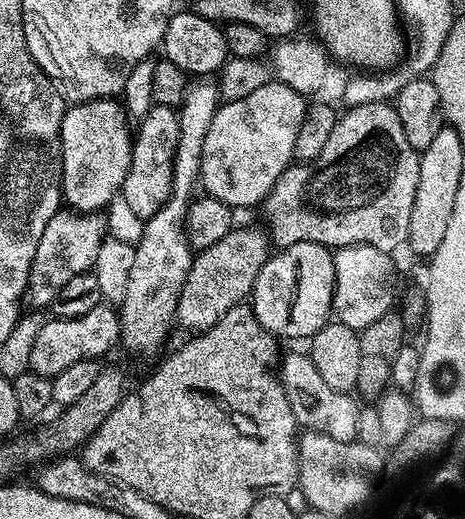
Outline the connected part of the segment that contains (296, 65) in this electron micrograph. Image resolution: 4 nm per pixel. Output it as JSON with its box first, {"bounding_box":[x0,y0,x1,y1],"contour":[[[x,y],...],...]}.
{"bounding_box":[217,36,329,102],"contour":[[[292,36],[276,41],[270,47],[269,59],[271,66],[275,69],[275,74],[271,74],[269,67],[263,63],[262,57],[257,58],[237,58],[228,57],[227,63],[217,75],[217,85],[219,87],[219,97],[223,102],[241,100],[241,96],[249,96],[256,88],[261,88],[266,82],[284,82],[289,88],[293,88],[297,93],[304,96],[311,96],[314,90],[319,90],[323,86],[323,81],[327,78],[327,62],[329,55],[323,43],[314,37],[299,38]]]}

